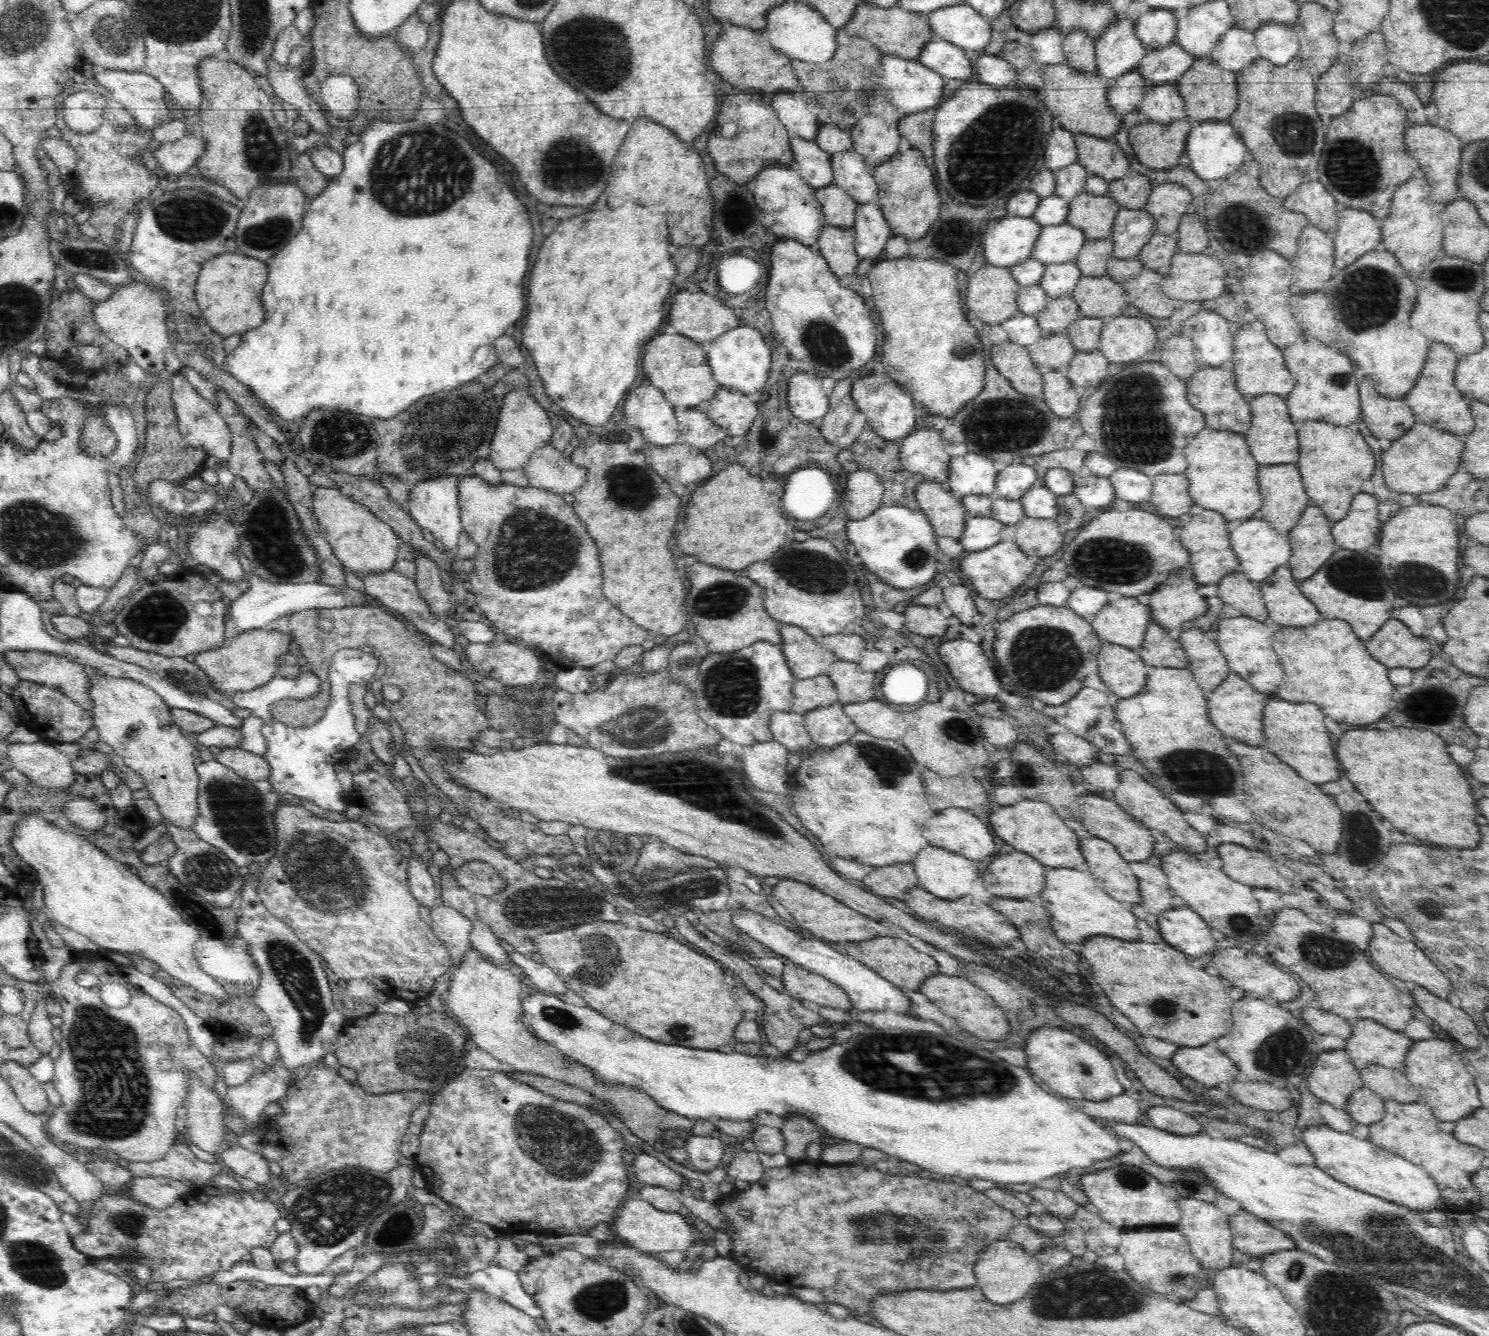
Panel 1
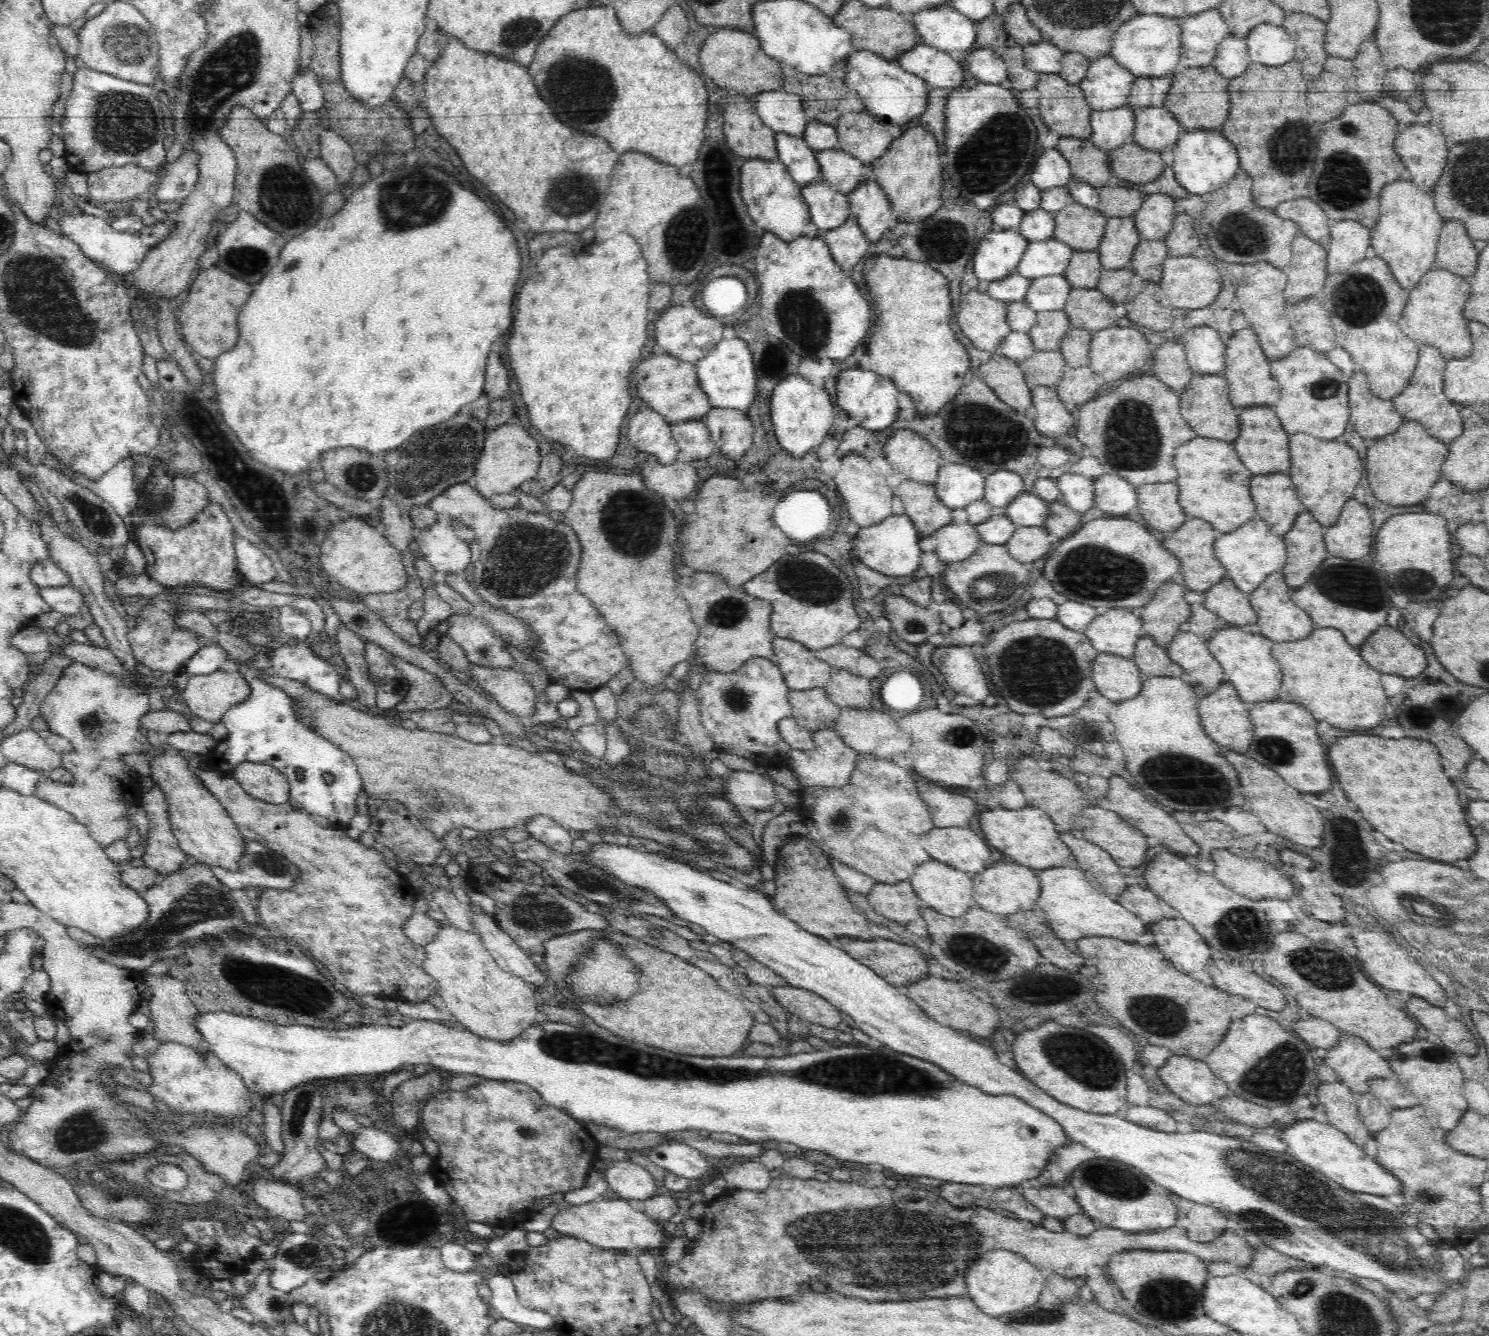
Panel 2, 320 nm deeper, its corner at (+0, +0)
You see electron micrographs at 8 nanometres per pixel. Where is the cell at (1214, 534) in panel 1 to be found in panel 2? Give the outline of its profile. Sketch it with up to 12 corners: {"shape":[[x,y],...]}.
{"shape":[[1191,517],[1162,540],[1185,586],[1205,592],[1227,576],[1213,544],[1222,534]]}

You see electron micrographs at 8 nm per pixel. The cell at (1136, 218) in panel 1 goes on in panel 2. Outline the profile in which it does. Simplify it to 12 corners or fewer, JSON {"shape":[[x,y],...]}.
{"shape":[[1131,217],[1109,218],[1096,248],[1105,270],[1127,268],[1142,241]]}

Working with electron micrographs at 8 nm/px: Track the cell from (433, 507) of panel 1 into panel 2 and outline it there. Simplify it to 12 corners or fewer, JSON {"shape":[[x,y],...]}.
{"shape":[[442,516],[417,531],[422,556],[440,575],[463,574],[470,548]]}

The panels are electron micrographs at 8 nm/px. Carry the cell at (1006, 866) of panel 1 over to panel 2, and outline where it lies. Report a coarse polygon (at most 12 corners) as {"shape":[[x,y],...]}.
{"shape":[[992,864],[972,873],[977,906],[994,914],[1036,908],[1035,869]]}

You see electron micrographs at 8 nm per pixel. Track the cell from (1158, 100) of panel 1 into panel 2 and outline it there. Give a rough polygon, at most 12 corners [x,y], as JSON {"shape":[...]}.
{"shape":[[1163,106],[1135,109],[1127,142],[1162,152],[1184,128]]}

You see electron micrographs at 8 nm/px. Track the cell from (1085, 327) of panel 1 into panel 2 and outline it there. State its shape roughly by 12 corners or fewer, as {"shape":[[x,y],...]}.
{"shape":[[1069,327],[1059,344],[1070,368],[1089,364],[1093,332]]}

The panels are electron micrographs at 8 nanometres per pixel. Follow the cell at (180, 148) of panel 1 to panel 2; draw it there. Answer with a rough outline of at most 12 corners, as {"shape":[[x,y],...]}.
{"shape":[[138,164],[88,173],[97,204],[129,204],[146,196],[159,172]]}

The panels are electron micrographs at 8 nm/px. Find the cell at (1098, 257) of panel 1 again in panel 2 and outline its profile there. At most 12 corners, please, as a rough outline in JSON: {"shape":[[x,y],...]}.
{"shape":[[1098,250],[1075,251],[1063,275],[1072,289],[1094,289]]}

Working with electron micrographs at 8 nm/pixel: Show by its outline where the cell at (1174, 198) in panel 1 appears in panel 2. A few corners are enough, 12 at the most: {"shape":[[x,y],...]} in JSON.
{"shape":[[1146,196],[1132,219],[1142,240],[1164,240],[1175,203]]}

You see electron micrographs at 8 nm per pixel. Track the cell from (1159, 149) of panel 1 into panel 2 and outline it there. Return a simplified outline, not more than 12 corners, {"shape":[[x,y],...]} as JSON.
{"shape":[[1126,142],[1108,152],[1114,176],[1145,184],[1164,171],[1160,152]]}

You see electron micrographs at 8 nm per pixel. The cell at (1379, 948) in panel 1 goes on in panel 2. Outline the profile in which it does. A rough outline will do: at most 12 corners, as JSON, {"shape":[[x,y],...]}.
{"shape":[[1360,932],[1358,960],[1376,985],[1441,1007],[1430,974],[1388,934]]}

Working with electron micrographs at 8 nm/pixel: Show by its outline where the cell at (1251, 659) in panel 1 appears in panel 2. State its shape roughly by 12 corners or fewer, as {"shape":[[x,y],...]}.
{"shape":[[1238,626],[1207,648],[1242,701],[1274,701],[1282,684],[1272,640]]}

